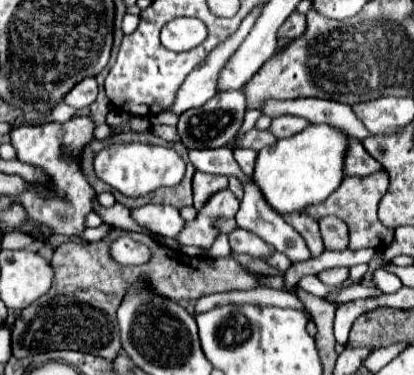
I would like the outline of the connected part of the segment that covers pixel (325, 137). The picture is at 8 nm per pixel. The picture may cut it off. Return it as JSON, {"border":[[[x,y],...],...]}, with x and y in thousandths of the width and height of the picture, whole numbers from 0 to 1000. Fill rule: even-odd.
{"border":[[[751,331],[713,363],[669,373],[664,384],[635,395],[616,432],[611,480],[626,491],[640,533],[674,571],[742,560],[746,549],[780,539],[819,501],[833,475],[838,384],[843,363],[829,347],[795,331]]]}

